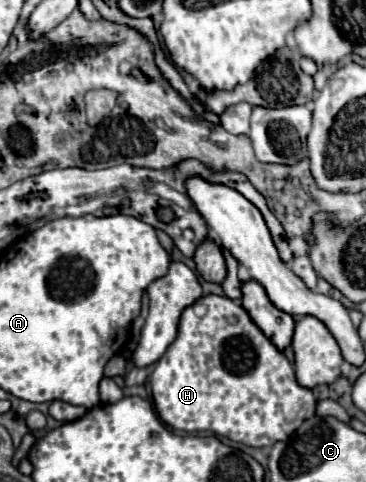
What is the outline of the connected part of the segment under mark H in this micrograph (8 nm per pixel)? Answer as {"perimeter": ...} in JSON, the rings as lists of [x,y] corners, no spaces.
{"perimeter":[[[206,295],[202,301],[208,307],[206,315],[198,317],[194,307],[182,311],[178,335],[150,375],[152,399],[160,419],[180,431],[212,431],[248,447],[272,447],[276,441],[286,441],[306,419],[314,417],[316,397],[298,385],[290,361],[256,327],[242,305],[218,295]]]}

